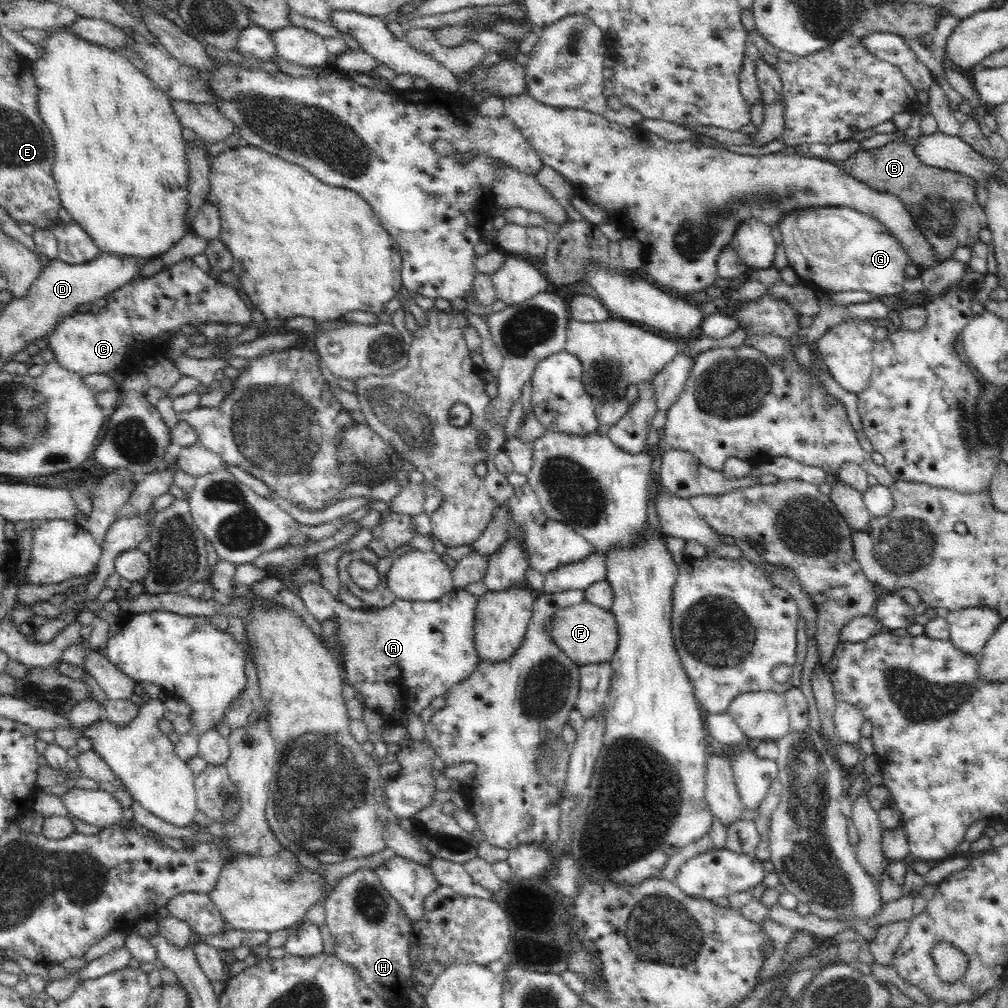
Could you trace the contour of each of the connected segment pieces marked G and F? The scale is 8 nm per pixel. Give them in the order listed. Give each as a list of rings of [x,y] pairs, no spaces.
[[[850,207],[798,208],[778,220],[788,266],[802,283],[826,292],[865,290],[870,294],[892,296],[904,290],[906,266],[911,260],[898,239],[878,220]]]
[[[582,602],[575,606],[558,611],[549,622],[549,633],[554,642],[579,666],[609,662],[616,654],[619,634],[618,624],[611,610],[600,608],[590,602]]]

